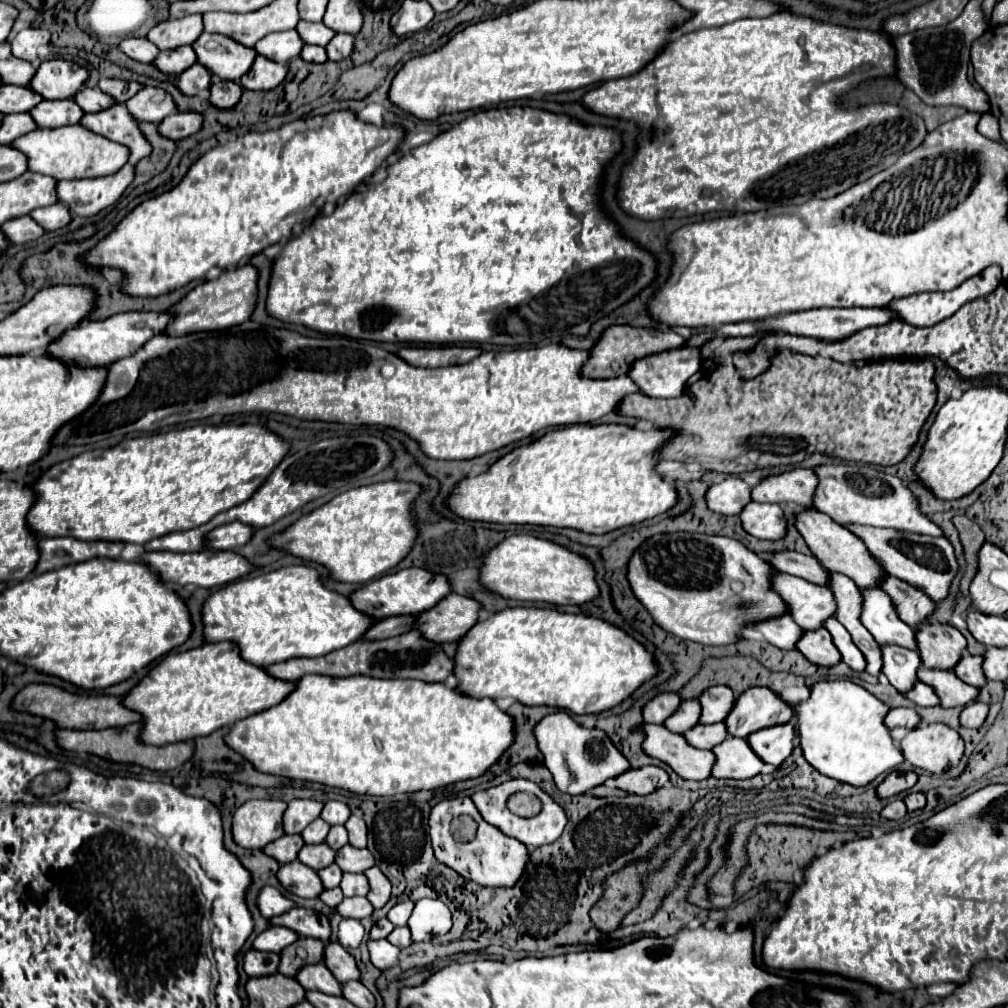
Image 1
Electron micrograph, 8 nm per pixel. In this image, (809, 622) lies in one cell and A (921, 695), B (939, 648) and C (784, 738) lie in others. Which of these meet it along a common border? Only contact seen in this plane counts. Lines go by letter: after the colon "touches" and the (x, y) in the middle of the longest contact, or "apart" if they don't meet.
A: apart
B: apart
C: apart

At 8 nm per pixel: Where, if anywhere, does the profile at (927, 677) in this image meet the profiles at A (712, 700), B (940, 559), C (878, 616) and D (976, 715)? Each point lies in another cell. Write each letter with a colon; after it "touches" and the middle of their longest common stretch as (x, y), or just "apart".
A: apart
B: apart
C: apart
D: touches (968, 703)

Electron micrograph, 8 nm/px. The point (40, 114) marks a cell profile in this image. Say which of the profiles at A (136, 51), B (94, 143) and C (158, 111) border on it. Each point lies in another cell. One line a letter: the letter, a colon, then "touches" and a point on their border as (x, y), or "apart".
A: apart
B: touches (58, 127)
C: apart

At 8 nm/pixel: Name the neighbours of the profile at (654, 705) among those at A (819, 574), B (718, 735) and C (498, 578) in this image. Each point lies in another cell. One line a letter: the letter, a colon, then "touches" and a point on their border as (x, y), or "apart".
A: apart
B: apart
C: apart

